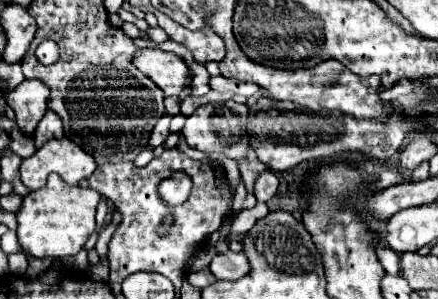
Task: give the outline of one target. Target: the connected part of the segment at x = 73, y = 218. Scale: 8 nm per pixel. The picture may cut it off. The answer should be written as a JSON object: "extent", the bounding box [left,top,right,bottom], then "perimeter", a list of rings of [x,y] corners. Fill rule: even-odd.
{"extent":[16,173,100,257],"perimeter":[[[56,173],[48,177],[48,183],[42,189],[30,191],[22,205],[20,211],[16,211],[16,221],[18,221],[18,243],[24,253],[32,257],[70,257],[76,255],[88,235],[96,231],[96,205],[100,203],[100,195],[90,189],[82,187],[72,187],[64,183]]]}

